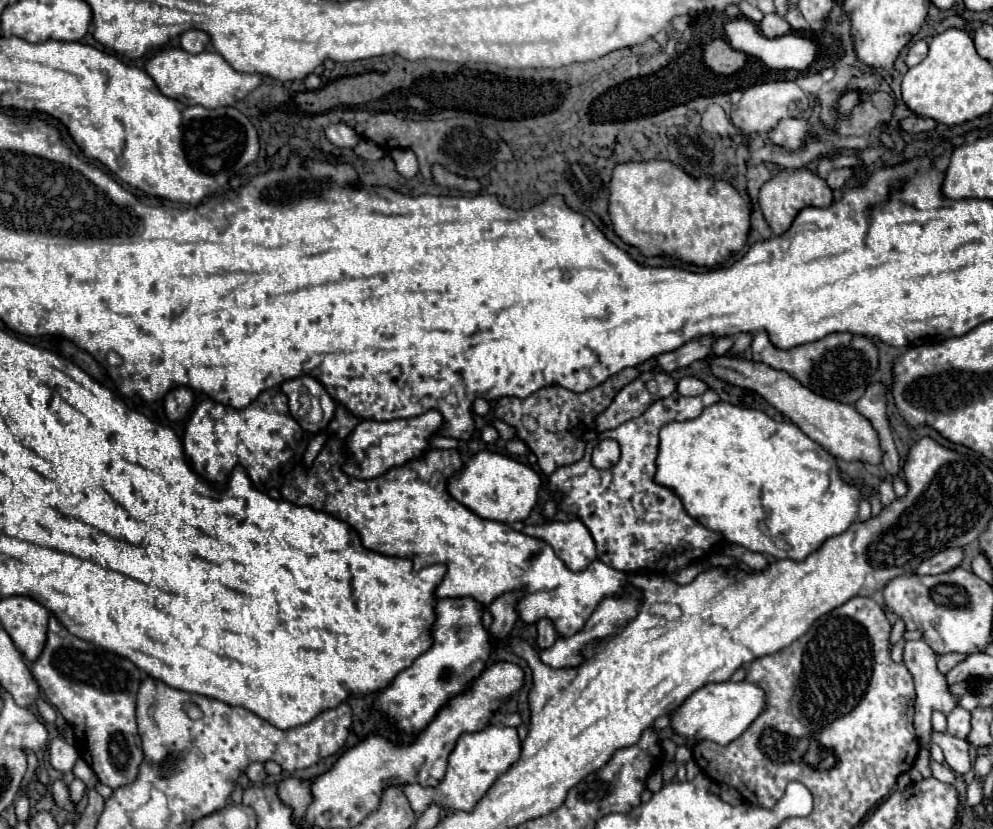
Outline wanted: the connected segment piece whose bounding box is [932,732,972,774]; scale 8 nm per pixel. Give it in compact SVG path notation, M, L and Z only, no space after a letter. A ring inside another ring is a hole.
M934 732L934 734L932 734L932 742L940 744L940 748L944 750L944 756L946 756L946 764L948 764L956 774L966 774L966 772L972 770L970 744L968 744L966 740L960 740L960 738L950 736L950 734Z

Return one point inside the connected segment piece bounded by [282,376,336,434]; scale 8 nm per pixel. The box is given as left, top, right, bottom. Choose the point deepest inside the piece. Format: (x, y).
(299, 392)

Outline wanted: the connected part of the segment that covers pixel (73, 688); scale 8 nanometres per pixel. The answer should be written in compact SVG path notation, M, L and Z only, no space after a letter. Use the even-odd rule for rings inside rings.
M52 616L48 624L48 642L40 658L32 666L32 674L38 680L42 692L46 694L48 702L58 708L58 712L66 718L68 726L74 732L74 746L80 756L88 762L88 766L96 772L98 780L106 786L120 788L124 784L134 782L138 774L138 766L142 764L142 748L136 730L136 694L142 682L142 672L136 668L128 658L116 656L108 650L102 650L86 640L76 638L70 634L60 622Z

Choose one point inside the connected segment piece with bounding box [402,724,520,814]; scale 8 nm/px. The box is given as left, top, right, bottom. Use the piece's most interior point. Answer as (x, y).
(478, 758)

